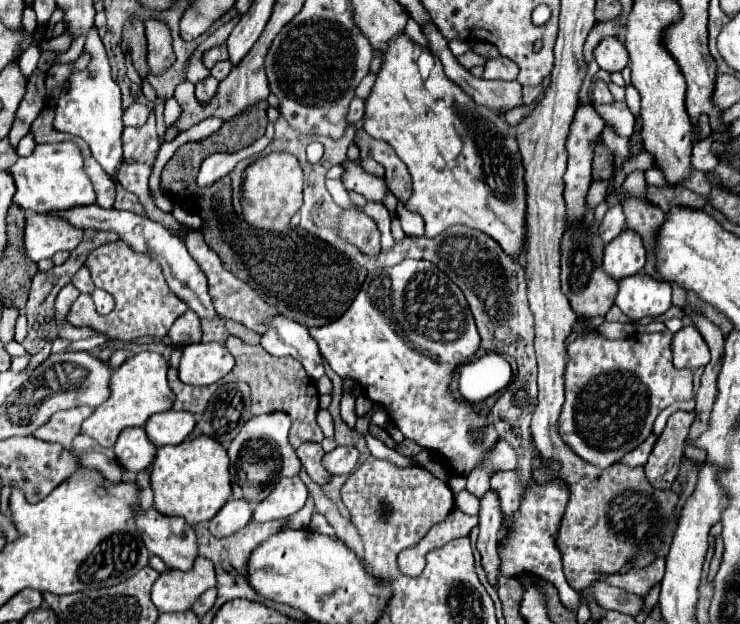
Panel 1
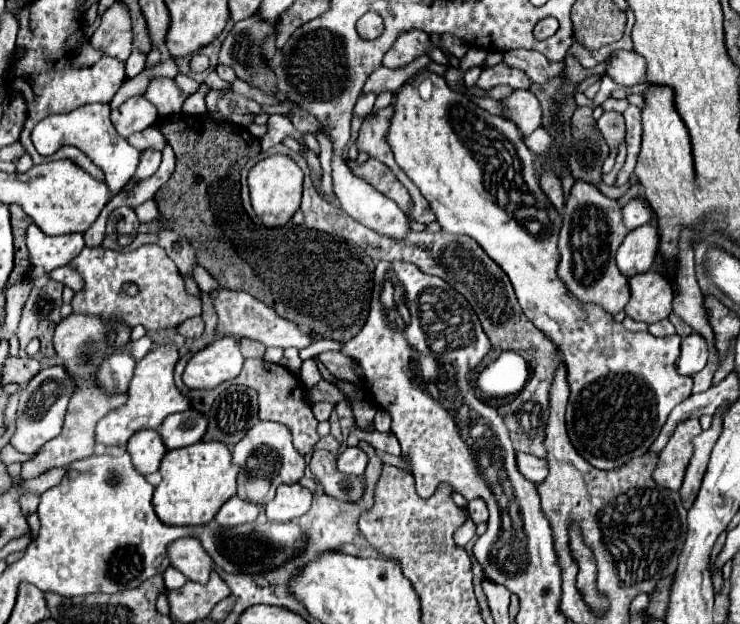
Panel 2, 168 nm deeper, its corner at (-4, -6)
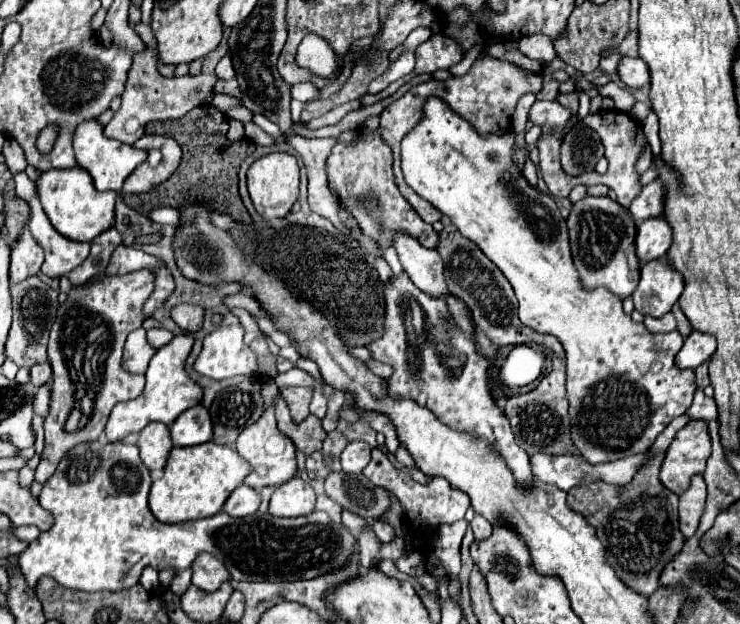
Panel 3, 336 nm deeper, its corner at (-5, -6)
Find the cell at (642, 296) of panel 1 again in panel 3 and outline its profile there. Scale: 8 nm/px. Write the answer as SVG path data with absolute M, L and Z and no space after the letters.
M665 259L649 261L641 267L641 281L633 293L635 309L651 317L661 317L677 303L683 293L683 277Z

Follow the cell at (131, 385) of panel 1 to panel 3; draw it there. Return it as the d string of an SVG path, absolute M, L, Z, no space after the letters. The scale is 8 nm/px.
M181 333L171 343L167 343L165 347L157 349L157 353L153 355L153 359L149 363L149 369L145 373L147 375L145 391L137 399L117 403L113 407L113 411L109 415L109 421L107 421L107 427L105 427L105 435L107 435L109 441L121 441L129 433L137 433L153 421L161 421L165 425L171 425L183 411L201 403L203 389L185 373L185 361L191 353L193 341L195 339L189 333Z

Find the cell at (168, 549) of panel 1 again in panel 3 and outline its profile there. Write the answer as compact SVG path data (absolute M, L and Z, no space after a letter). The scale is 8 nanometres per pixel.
M201 553L201 557L193 563L193 585L203 591L217 591L221 583L229 581L229 571L217 557L209 553Z

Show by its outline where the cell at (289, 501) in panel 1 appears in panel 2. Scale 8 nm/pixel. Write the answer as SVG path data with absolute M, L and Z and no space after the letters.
M300 483L280 485L276 497L266 503L266 517L268 521L286 523L304 515L310 509L310 503L312 503L312 493Z

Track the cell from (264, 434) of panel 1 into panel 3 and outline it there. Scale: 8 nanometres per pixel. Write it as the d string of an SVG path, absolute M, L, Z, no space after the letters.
M265 377L265 385L261 385L261 393L265 399L265 411L259 417L257 423L249 425L249 429L241 431L241 437L237 437L237 451L241 457L245 457L251 463L251 473L245 477L245 485L253 487L253 489L263 489L267 485L281 485L285 481L289 481L295 471L297 471L297 461L295 461L295 445L289 437L285 437L279 429L277 429L277 421L275 421L275 411L273 405L279 397L279 387L273 379Z

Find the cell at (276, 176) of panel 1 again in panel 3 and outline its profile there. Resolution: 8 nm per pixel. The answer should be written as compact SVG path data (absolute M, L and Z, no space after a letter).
M269 153L259 157L247 171L247 189L257 213L265 219L281 219L289 213L299 197L299 165L289 153Z

